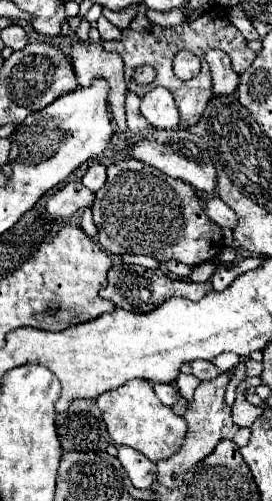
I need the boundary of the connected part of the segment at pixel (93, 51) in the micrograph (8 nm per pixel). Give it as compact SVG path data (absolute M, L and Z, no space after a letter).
M72 41L70 45L72 65L76 69L78 85L86 87L92 83L92 77L104 77L110 85L108 105L112 117L118 123L120 131L128 131L126 115L124 115L124 97L126 97L126 81L124 81L124 63L120 61L118 53L108 53L102 43L86 41Z

